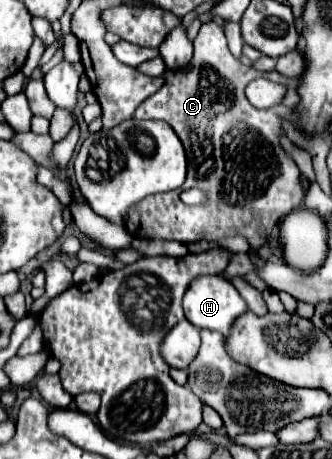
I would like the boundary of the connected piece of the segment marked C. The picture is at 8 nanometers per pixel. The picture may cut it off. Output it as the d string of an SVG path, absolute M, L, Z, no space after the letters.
M205 23L201 25L195 41L195 53L187 69L181 71L165 71L165 85L147 97L135 111L135 119L163 119L167 121L175 133L179 135L185 151L187 151L187 179L181 187L181 191L197 187L203 189L207 195L205 205L183 205L179 199L181 191L167 191L167 193L155 193L147 195L143 201L135 203L127 211L125 227L131 233L131 237L147 237L147 239L173 239L179 243L195 243L201 239L207 241L219 241L225 237L235 237L241 235L249 241L251 249L263 247L269 237L273 227L285 217L289 211L297 209L303 203L303 189L299 185L299 169L293 159L289 159L279 145L279 133L283 133L279 117L291 121L295 129L299 127L297 123L297 113L293 107L299 103L297 95L297 83L299 79L291 79L287 83L287 93L283 101L277 107L269 109L255 109L249 105L245 97L245 87L257 79L265 77L265 73L259 73L251 67L245 67L239 59L235 59L227 47L227 39L223 29L217 23Z

